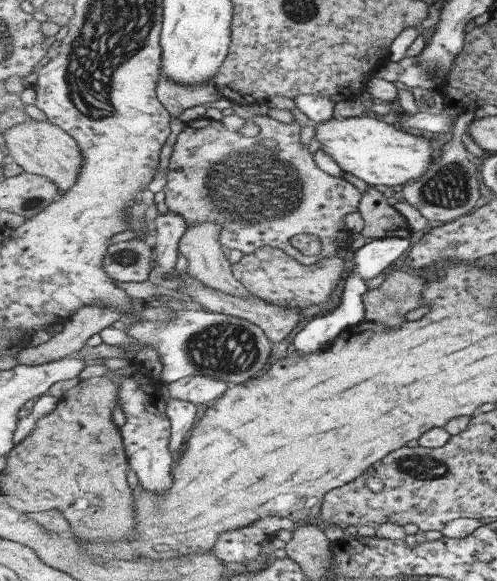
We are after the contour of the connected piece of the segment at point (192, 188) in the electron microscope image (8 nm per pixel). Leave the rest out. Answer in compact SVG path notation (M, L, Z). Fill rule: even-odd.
M233 114L219 121L206 117L189 121L179 133L170 158L169 182L164 190L168 209L182 216L186 223L221 225L220 244L244 255L272 246L284 250L306 266L324 258L337 257L342 248L349 248L353 239L344 218L352 212L359 212L363 194L348 180L322 172L308 145L302 144L300 134L300 124L285 124L267 115L256 115L250 122ZM266 140L274 140L275 148L266 148ZM298 234L316 235L322 242L320 252L314 256L302 255L290 244L290 238Z

